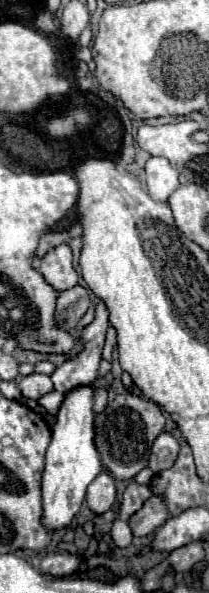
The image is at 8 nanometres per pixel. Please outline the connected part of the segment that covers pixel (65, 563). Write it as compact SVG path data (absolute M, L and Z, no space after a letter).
M47 555L41 561L41 573L49 573L53 577L69 577L79 567L77 555Z

